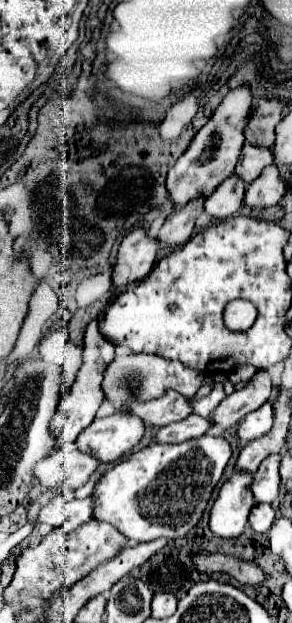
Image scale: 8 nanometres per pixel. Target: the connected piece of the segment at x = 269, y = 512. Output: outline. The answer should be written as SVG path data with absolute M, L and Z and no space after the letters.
M255 504L249 514L249 526L255 532L267 532L275 520L275 510L271 504Z

